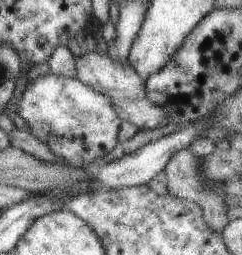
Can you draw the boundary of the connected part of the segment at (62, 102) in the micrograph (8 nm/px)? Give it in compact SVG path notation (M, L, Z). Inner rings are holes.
M49 71L46 75L39 76L32 84L26 85L16 107L19 111L17 115L28 125L30 133L42 143L49 145L49 150L60 156L65 161L65 165L70 167L82 167L92 158L106 156L117 144L116 136L121 121L112 109L111 99L94 91L78 78L63 78Z

